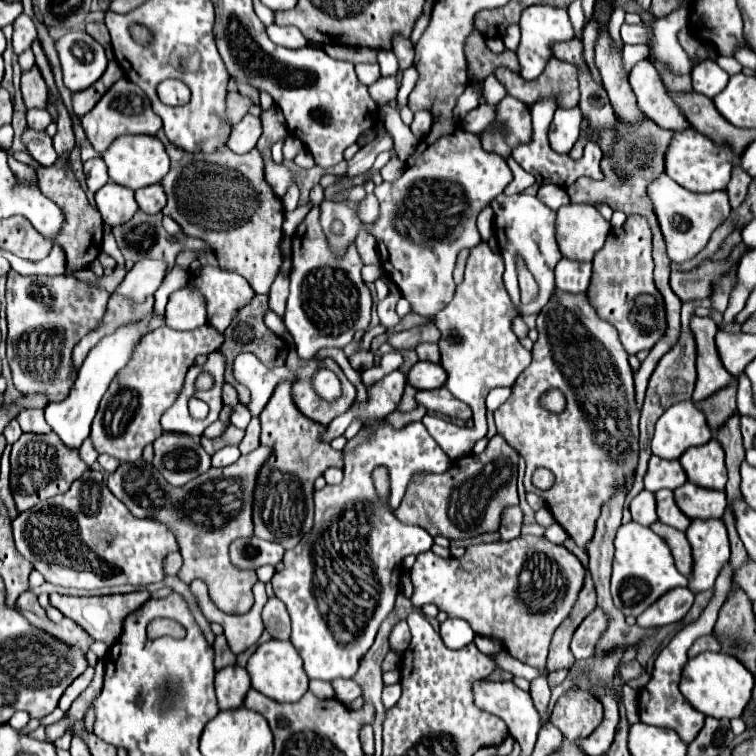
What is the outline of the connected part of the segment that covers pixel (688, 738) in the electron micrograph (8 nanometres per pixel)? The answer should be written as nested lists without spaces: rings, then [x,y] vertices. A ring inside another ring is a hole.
[[[730,564],[724,566],[722,574],[716,578],[716,584],[714,584],[714,594],[708,602],[708,606],[704,608],[704,612],[700,614],[698,620],[690,622],[688,626],[684,626],[672,640],[670,644],[658,654],[656,658],[656,664],[654,664],[654,670],[652,670],[652,676],[650,676],[650,682],[644,686],[642,694],[644,696],[638,696],[638,708],[640,708],[640,722],[644,724],[652,724],[652,726],[662,726],[662,728],[672,728],[680,734],[680,738],[684,738],[686,744],[690,744],[698,732],[702,730],[704,726],[704,714],[694,710],[690,706],[690,702],[686,702],[686,698],[680,694],[678,690],[678,682],[680,682],[680,674],[682,674],[682,668],[686,666],[688,662],[688,648],[694,644],[696,638],[700,636],[706,636],[706,634],[712,634],[712,628],[716,624],[716,616],[718,616],[718,610],[722,606],[722,602],[726,600],[726,594],[730,592],[730,586],[732,586],[732,576],[730,576]]]

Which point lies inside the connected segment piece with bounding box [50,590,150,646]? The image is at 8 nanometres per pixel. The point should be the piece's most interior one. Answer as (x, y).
(101, 617)

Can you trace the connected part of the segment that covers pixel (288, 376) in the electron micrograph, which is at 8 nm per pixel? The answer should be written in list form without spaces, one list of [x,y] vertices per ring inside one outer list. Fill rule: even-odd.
[[[248,352],[238,354],[234,360],[234,378],[244,384],[252,392],[252,400],[248,404],[252,416],[258,416],[260,410],[268,404],[272,398],[272,390],[280,382],[296,382],[298,374],[294,370],[288,369],[285,365],[268,370],[256,356],[250,356]]]

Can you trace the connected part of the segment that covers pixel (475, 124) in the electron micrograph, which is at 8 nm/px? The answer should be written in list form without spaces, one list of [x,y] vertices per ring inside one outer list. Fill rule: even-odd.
[[[480,104],[472,112],[468,112],[468,116],[462,120],[462,128],[472,132],[472,134],[480,134],[490,124],[492,118],[494,118],[494,108]]]

